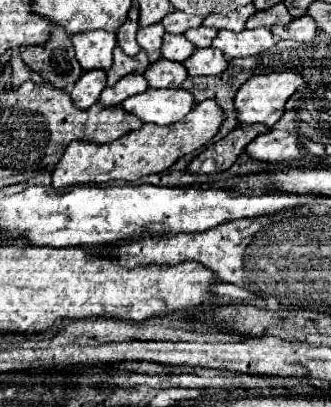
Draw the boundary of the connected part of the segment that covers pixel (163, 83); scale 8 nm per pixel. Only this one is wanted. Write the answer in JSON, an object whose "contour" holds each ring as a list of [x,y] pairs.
{"contour":[[[160,58],[158,62],[150,64],[150,68],[144,72],[144,78],[148,80],[150,88],[180,88],[188,78],[188,72],[180,62]]]}

